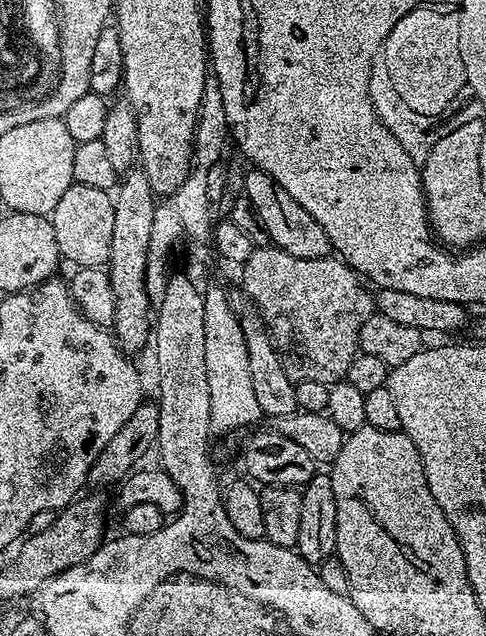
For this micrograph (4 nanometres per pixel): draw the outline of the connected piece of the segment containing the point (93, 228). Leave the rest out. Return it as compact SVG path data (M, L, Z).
M73 182L50 212L56 244L61 256L76 267L99 267L107 264L110 237L114 235L114 205L112 195L90 185Z

